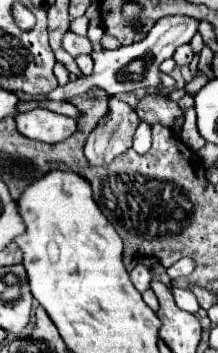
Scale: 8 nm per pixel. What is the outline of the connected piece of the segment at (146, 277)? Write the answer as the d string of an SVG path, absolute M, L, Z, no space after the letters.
M137 265L137 267L131 271L131 281L133 281L133 285L135 285L135 289L137 289L139 293L143 293L143 291L149 289L151 279L153 279L153 273L151 273L145 265Z

